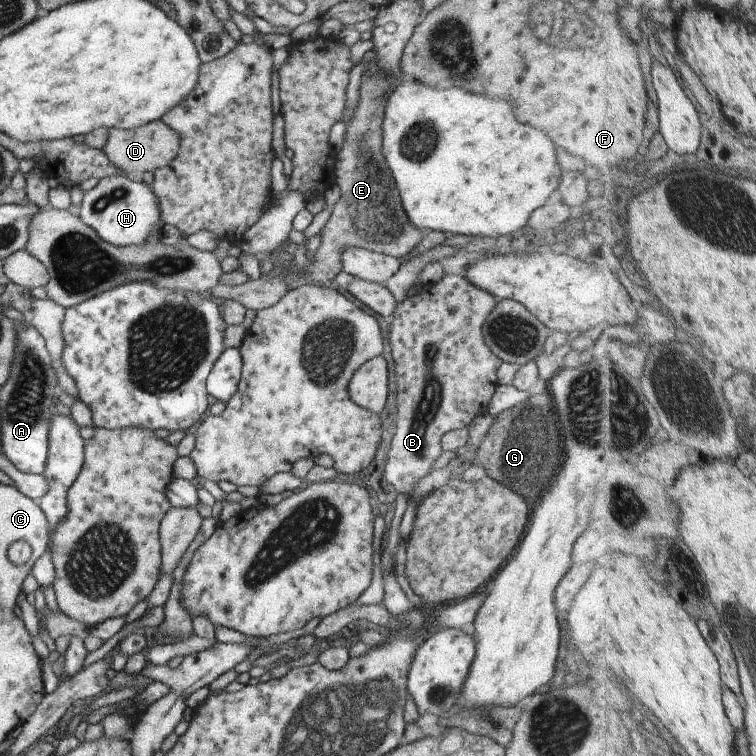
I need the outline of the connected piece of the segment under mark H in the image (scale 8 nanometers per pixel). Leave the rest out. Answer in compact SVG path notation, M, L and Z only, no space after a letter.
M121 173L100 178L91 190L84 192L75 212L101 240L120 247L144 243L158 234L162 224L158 200L150 187L141 180L129 180Z

